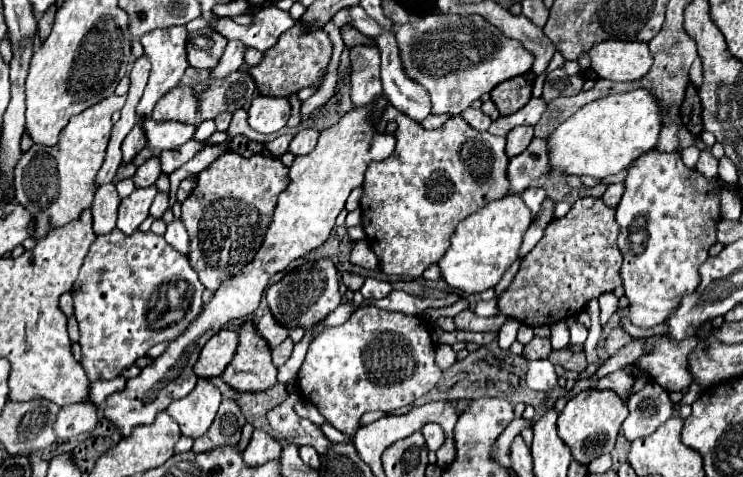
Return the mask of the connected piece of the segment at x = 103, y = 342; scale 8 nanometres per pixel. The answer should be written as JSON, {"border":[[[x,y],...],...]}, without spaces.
{"border":[[[114,229],[108,235],[96,237],[70,293],[74,299],[74,315],[80,327],[80,347],[84,357],[82,367],[88,379],[92,381],[114,379],[120,375],[122,369],[132,367],[136,359],[144,357],[152,345],[178,339],[204,307],[204,301],[202,301],[204,285],[198,281],[198,275],[194,273],[194,269],[190,269],[188,259],[178,255],[164,241],[164,237],[154,235],[152,231],[150,233],[136,231],[130,237]]]}

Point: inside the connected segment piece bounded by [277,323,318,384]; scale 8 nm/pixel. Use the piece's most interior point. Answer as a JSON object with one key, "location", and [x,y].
{"location":[286,372]}

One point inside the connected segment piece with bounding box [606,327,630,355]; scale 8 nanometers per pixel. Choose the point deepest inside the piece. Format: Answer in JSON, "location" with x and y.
{"location":[617,338]}

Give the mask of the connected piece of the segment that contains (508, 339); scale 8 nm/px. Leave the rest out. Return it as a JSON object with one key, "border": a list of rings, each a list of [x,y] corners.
{"border":[[[510,319],[502,325],[502,329],[500,329],[500,337],[498,337],[498,347],[500,347],[500,349],[504,349],[504,351],[510,349],[510,345],[516,341],[518,327],[520,327],[518,321],[510,321]]]}

